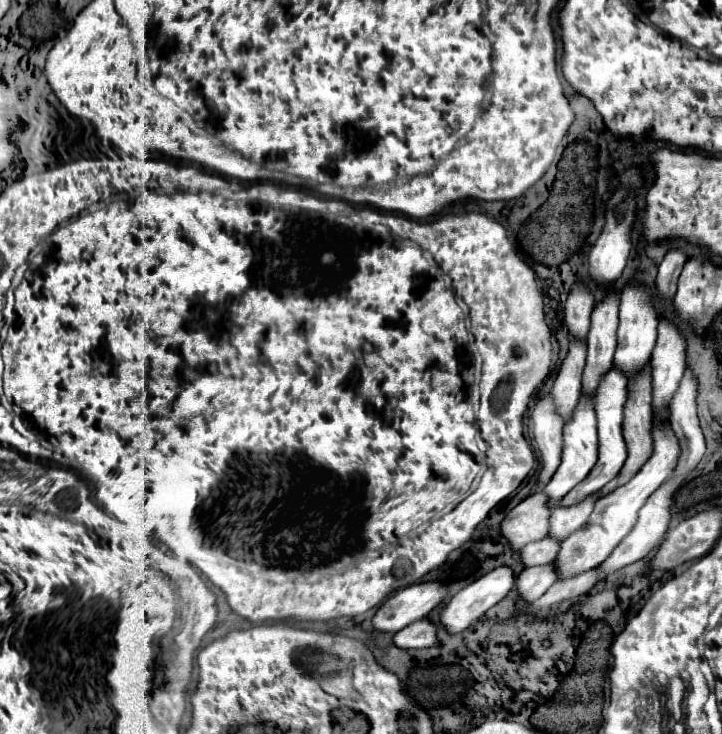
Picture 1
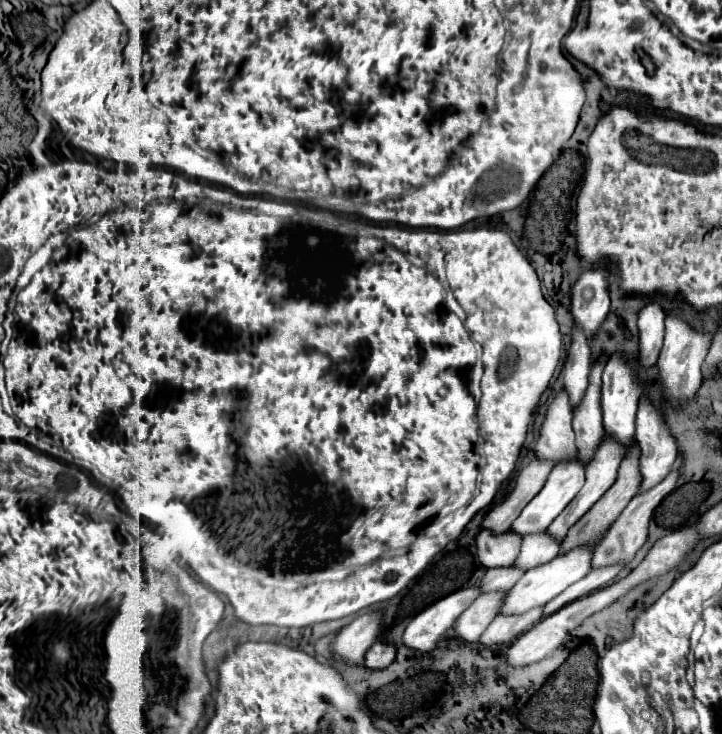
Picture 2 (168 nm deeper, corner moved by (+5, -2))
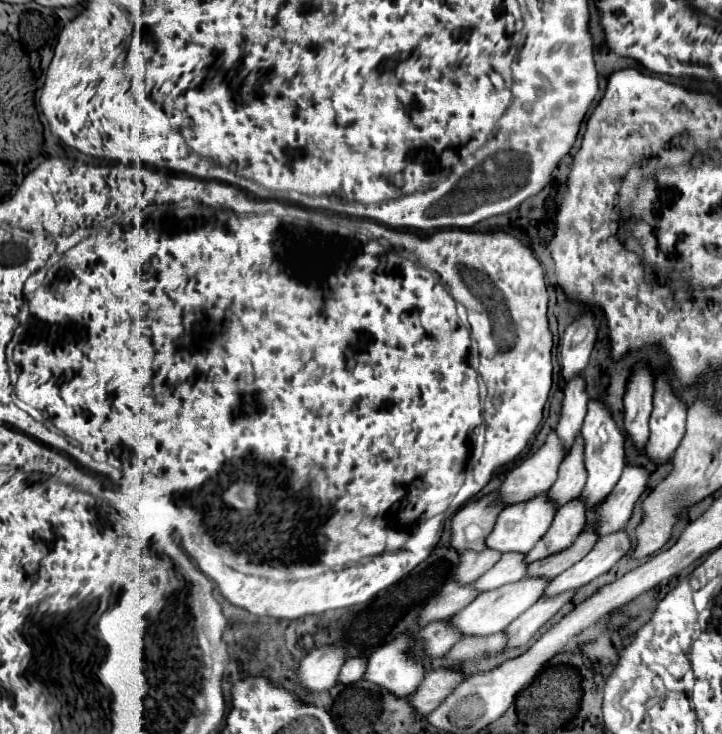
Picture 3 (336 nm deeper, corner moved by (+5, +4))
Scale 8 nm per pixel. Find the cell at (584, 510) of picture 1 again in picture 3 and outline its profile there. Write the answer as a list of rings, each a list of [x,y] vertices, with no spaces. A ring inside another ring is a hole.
[[[506,552],[502,554],[502,558],[498,560],[498,564],[494,564],[486,574],[482,574],[476,582],[472,582],[480,592],[486,590],[494,590],[498,586],[510,584],[514,580],[520,580],[526,576],[528,570],[528,562],[526,562],[526,554],[522,552]]]

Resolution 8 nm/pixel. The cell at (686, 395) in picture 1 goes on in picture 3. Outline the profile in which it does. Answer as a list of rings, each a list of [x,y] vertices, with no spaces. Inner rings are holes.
[[[622,528],[618,532],[612,532],[610,536],[604,536],[596,542],[596,546],[572,568],[568,568],[566,572],[562,572],[560,576],[556,576],[550,586],[546,588],[544,596],[554,596],[562,590],[568,588],[578,588],[588,584],[590,580],[606,574],[620,558],[624,558],[630,552],[632,544],[630,544],[630,536],[628,532]]]

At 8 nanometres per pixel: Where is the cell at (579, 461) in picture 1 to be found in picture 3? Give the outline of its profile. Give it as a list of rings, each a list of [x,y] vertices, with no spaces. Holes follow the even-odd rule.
[[[540,492],[536,496],[532,496],[530,500],[522,500],[518,504],[512,504],[506,508],[506,512],[502,512],[496,520],[496,526],[490,534],[490,538],[486,540],[486,546],[500,550],[500,552],[530,552],[530,548],[534,548],[534,544],[546,534],[546,530],[550,528],[554,516],[556,516],[558,504],[554,498],[548,496],[548,492]]]

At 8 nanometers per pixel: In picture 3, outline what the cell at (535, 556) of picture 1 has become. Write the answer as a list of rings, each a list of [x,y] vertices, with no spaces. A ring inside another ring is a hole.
[[[460,582],[446,584],[446,588],[442,588],[442,592],[434,596],[434,600],[430,600],[428,606],[420,612],[420,626],[424,626],[426,622],[458,614],[462,608],[474,602],[478,594],[480,592],[476,592],[476,588],[470,584],[460,584]]]

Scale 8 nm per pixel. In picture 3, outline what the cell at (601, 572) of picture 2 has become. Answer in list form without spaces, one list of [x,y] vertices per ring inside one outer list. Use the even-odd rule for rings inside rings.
[[[578,588],[564,590],[558,596],[544,596],[544,598],[540,598],[532,608],[528,608],[522,616],[518,616],[518,620],[514,620],[506,628],[506,632],[508,632],[508,646],[510,648],[518,648],[522,644],[528,644],[532,640],[534,632],[540,626],[544,626],[566,602],[570,602],[576,592],[578,592]]]

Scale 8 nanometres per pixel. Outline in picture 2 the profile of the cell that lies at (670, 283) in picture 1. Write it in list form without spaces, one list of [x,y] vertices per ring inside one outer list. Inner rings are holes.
[[[652,300],[646,304],[646,308],[642,308],[638,328],[640,328],[638,364],[642,368],[652,368],[656,364],[664,340],[664,312],[660,310],[658,302]]]

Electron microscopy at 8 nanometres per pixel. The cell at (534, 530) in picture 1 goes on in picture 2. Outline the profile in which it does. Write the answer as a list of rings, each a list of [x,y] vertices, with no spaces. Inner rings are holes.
[[[482,530],[476,538],[476,556],[480,566],[484,566],[486,570],[510,566],[518,554],[520,542],[522,538],[512,532],[494,536],[488,530]]]

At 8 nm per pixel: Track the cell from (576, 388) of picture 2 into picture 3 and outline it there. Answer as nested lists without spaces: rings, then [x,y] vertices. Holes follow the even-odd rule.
[[[578,374],[564,388],[562,416],[560,416],[560,422],[556,426],[556,434],[564,440],[566,448],[572,446],[576,434],[582,428],[582,420],[586,416],[586,404],[588,404],[586,380],[582,374]]]

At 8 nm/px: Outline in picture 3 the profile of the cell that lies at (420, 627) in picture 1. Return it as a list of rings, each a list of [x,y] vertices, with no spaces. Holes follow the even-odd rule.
[[[348,658],[342,672],[340,672],[340,682],[342,684],[352,684],[364,676],[368,668],[368,658]]]

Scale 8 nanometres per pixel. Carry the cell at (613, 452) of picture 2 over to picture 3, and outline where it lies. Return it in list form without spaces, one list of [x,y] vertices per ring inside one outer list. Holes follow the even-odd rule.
[[[576,496],[556,512],[552,526],[542,536],[542,540],[538,540],[534,550],[528,552],[526,560],[534,562],[562,548],[568,548],[574,542],[574,536],[578,536],[578,532],[584,528],[584,524],[586,524],[586,502],[580,496]]]

